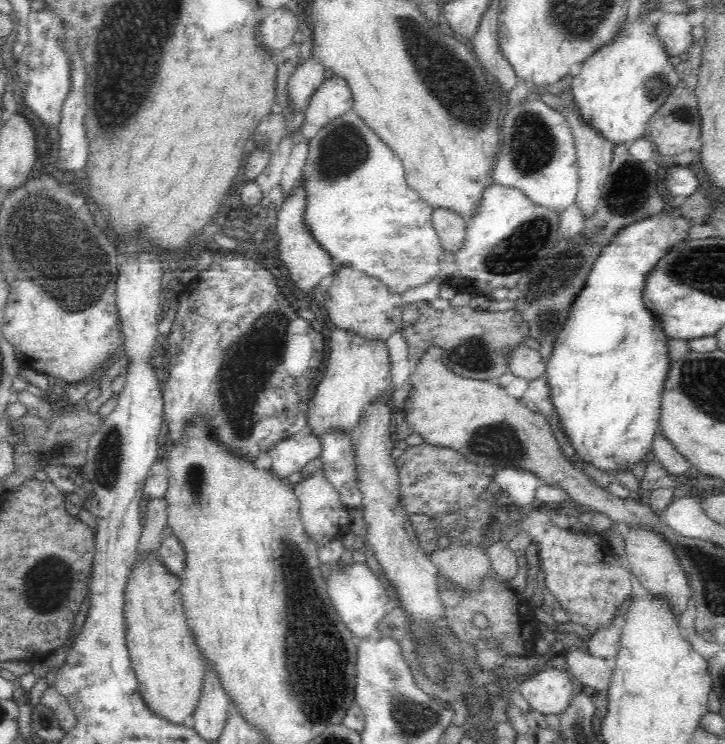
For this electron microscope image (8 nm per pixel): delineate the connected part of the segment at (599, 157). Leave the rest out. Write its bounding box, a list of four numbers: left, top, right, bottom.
[561,92,614,221]

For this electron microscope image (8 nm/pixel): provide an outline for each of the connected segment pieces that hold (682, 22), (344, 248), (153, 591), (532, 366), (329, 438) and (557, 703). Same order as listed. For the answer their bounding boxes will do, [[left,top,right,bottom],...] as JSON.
[[654,13,692,56],[301,110,443,294],[124,554,207,726],[507,343,545,380],[320,432,363,509],[519,666,576,715]]

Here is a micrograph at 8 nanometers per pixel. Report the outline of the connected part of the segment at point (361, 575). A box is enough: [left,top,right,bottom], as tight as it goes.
[326,561,389,640]

